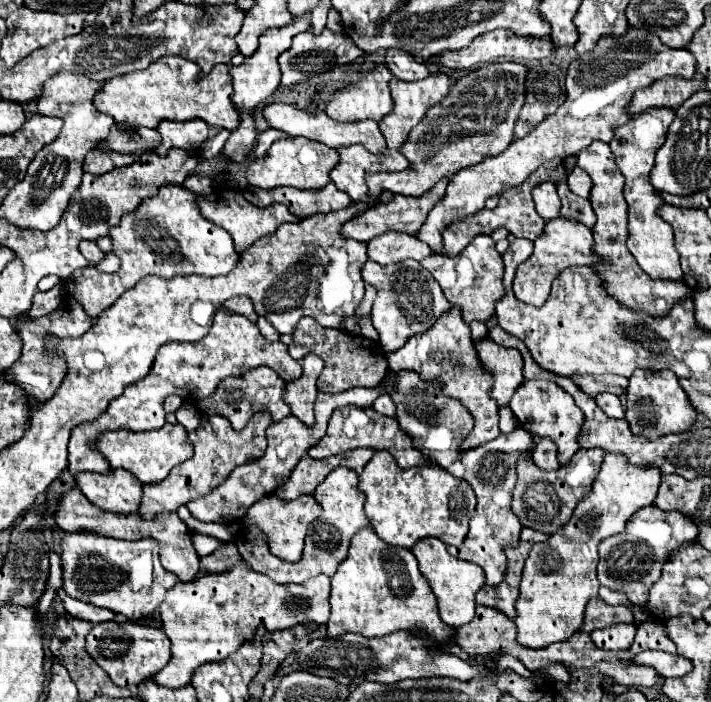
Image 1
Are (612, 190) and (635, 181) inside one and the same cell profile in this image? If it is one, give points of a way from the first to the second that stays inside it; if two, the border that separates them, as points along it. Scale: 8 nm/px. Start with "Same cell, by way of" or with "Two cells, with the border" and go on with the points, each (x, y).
Two cells, with the border (609, 143), (616, 164), (625, 178), (623, 195), (627, 202), (627, 247), (636, 259), (638, 266)

